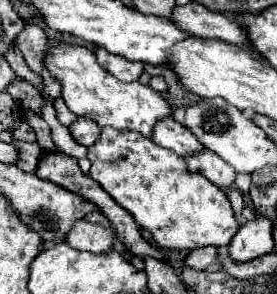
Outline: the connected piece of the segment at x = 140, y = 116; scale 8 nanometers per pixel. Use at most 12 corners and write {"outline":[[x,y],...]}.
{"outline":[[87,46],[43,58],[77,116],[153,136],[173,116],[161,92],[119,82]]}

